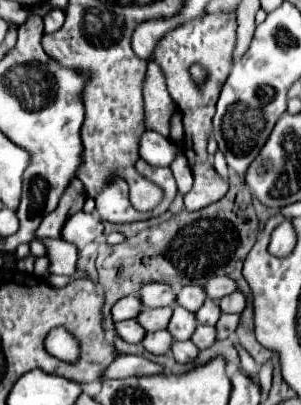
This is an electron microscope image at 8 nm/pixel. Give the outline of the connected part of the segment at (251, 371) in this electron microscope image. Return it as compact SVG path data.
M236 344L236 348L238 348L238 352L240 352L240 362L242 362L244 374L248 374L252 380L256 380L256 378L258 378L258 366L256 366L256 362L252 360L252 356L250 356L240 344Z

